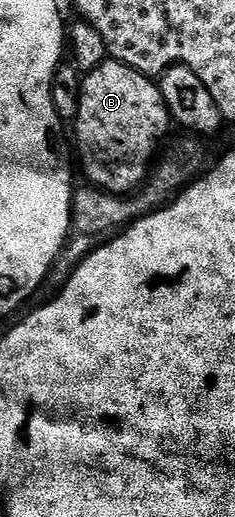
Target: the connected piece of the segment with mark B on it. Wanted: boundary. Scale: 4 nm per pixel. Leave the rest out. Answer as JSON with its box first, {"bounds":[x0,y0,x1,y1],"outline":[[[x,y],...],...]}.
{"bounds":[75,58,171,194],"outline":[[[107,58],[95,70],[84,73],[75,127],[81,164],[85,167],[86,178],[89,179],[86,181],[100,188],[102,192],[129,194],[146,179],[151,168],[149,159],[152,158],[157,143],[164,138],[165,131],[171,128],[171,117],[160,87],[150,77],[123,62]]]}

